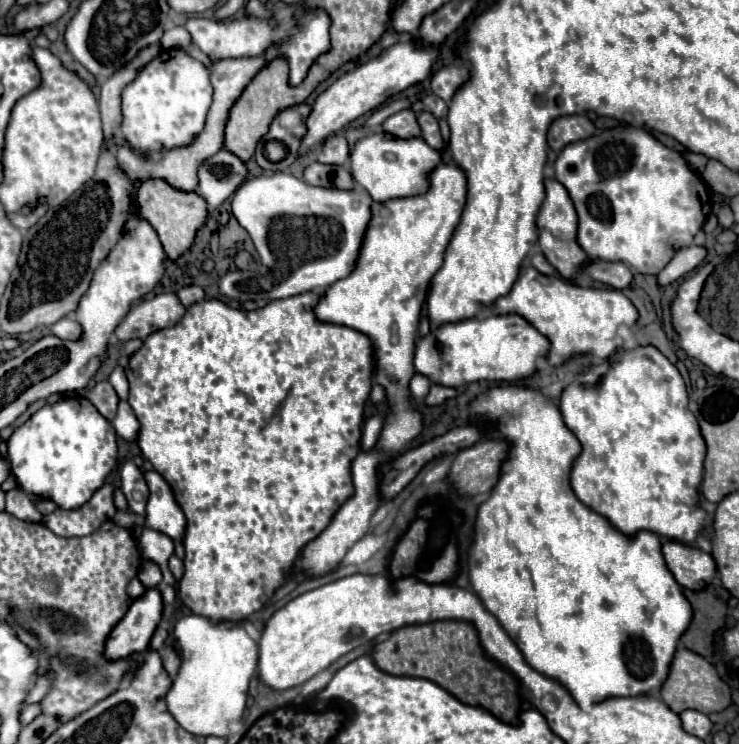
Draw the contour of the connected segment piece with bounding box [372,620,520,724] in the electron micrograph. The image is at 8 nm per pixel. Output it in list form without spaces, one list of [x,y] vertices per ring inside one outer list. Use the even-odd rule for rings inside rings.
[[[440,620],[420,626],[404,626],[392,632],[390,638],[378,642],[372,648],[372,658],[376,666],[392,676],[418,676],[436,682],[446,692],[456,696],[460,702],[470,706],[482,706],[498,720],[510,724],[518,718],[518,682],[500,668],[494,660],[486,658],[478,634],[472,624],[458,620]],[[514,694],[516,694],[516,710],[514,710]]]

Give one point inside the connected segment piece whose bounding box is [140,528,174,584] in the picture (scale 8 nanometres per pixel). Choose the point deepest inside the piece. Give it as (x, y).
(155, 546)

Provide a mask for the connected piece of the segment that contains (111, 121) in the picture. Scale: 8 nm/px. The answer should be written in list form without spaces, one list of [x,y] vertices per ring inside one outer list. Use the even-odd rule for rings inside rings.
[[[152,44],[142,50],[120,70],[116,70],[110,78],[106,78],[100,84],[100,112],[102,112],[102,124],[104,124],[104,138],[112,140],[122,124],[122,90],[136,78],[136,74],[148,66],[158,54],[162,46]]]

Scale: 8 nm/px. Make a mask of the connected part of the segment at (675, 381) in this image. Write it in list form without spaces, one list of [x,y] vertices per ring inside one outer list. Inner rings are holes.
[[[636,346],[634,350],[618,350],[616,360],[614,360],[614,356],[610,356],[602,364],[590,366],[590,370],[586,374],[574,376],[574,380],[562,390],[560,412],[564,416],[566,426],[576,434],[576,438],[582,444],[582,452],[574,460],[572,470],[570,470],[570,484],[572,484],[574,494],[586,506],[590,506],[598,514],[606,516],[620,532],[624,532],[628,536],[636,534],[638,530],[650,530],[650,532],[662,534],[662,536],[678,540],[678,542],[694,542],[694,538],[702,530],[704,518],[706,518],[706,512],[694,508],[694,504],[696,504],[696,486],[700,486],[700,474],[702,474],[702,462],[704,462],[704,440],[700,438],[700,428],[698,428],[698,422],[696,422],[694,414],[688,410],[688,394],[686,394],[684,380],[682,380],[680,372],[676,370],[676,366],[658,348],[654,348],[654,346]]]

